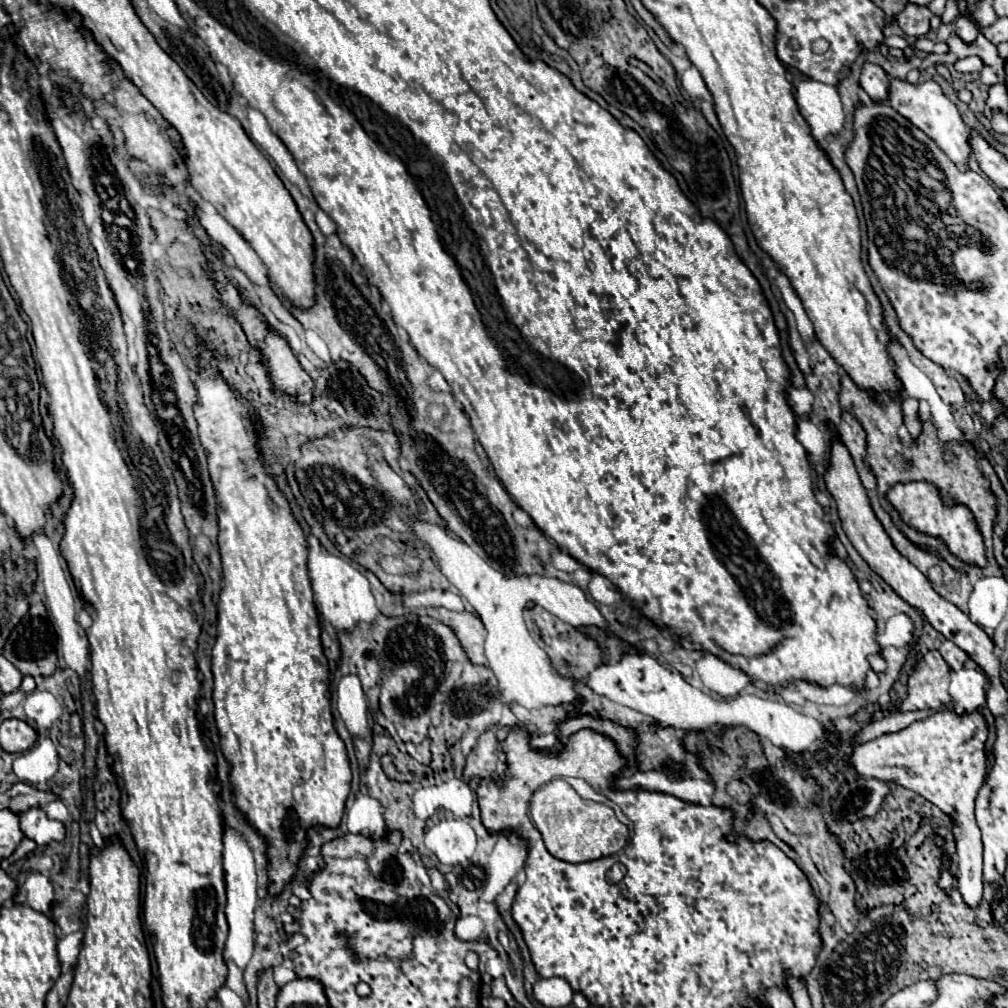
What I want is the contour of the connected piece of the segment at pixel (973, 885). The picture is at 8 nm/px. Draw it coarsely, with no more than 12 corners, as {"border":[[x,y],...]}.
{"border":[[939,711],[855,747],[857,773],[957,819],[959,889],[983,895],[981,711]]}

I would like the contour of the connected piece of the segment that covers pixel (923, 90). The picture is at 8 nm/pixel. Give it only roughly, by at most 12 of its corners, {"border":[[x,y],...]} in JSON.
{"border":[[889,77],[889,105],[961,169],[969,127],[935,81]]}

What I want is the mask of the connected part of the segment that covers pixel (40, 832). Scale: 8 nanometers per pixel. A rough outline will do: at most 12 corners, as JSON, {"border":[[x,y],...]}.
{"border":[[39,807],[19,813],[23,835],[37,845],[63,841],[63,823]]}

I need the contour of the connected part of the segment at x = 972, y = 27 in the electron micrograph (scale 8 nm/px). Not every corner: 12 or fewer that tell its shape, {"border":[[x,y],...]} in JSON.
{"border":[[959,17],[955,29],[963,41],[973,41],[979,33],[969,17]]}

